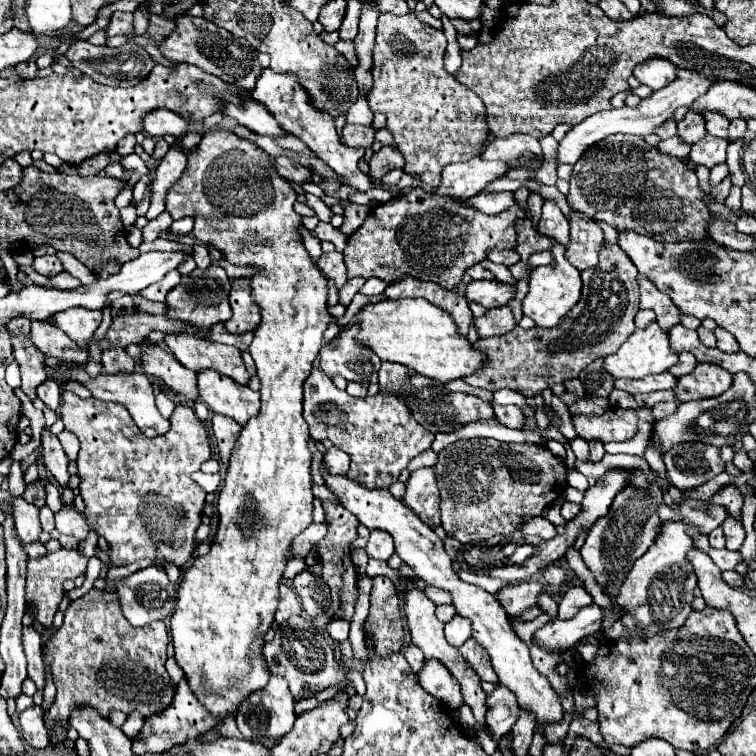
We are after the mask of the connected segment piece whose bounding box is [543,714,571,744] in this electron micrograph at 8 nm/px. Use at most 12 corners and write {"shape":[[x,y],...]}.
{"shape":[[571,716],[549,724],[545,732],[545,742],[563,742]]}

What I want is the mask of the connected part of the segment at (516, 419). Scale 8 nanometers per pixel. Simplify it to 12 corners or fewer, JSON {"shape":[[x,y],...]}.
{"shape":[[495,402],[495,418],[507,428],[521,428],[523,418],[517,406],[499,406]]}

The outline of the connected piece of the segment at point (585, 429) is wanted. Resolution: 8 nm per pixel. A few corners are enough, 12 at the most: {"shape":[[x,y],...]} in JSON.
{"shape":[[613,408],[573,416],[583,440],[623,442],[637,434],[637,412]]}

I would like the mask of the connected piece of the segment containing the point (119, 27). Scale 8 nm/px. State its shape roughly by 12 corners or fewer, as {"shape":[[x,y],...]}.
{"shape":[[113,12],[109,36],[133,34],[133,14]]}

